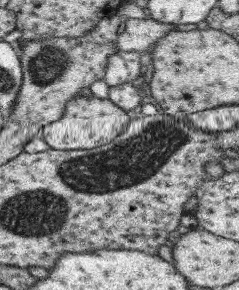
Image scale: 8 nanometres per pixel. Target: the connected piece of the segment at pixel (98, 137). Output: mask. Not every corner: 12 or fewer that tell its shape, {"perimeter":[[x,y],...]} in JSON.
{"perimeter":[[77,95],[42,140],[61,151],[93,149],[125,129],[130,112]]}

